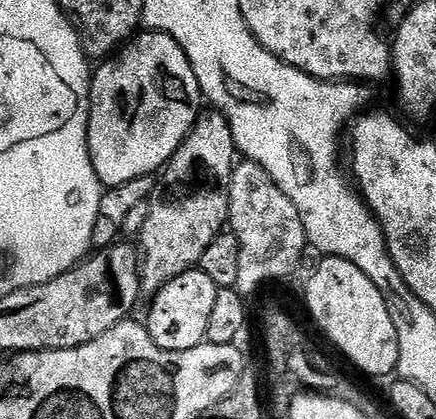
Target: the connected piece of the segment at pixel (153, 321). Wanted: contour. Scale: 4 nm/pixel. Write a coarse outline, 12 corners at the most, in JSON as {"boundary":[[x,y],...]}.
{"boundary":[[198,267],[150,298],[165,351],[204,344],[219,286]]}

